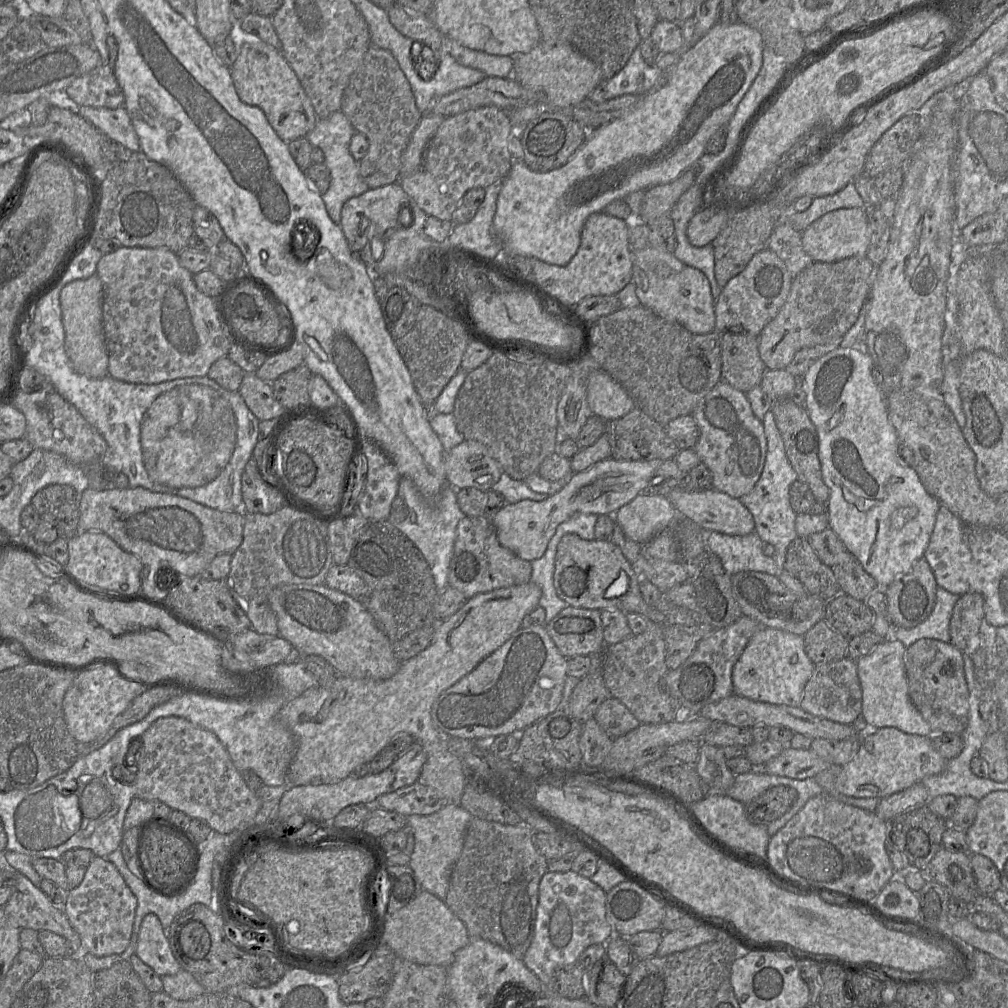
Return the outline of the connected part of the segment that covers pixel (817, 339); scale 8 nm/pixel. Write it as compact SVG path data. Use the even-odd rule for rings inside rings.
M861 256L836 262L814 261L794 276L786 302L758 336L759 355L767 369L785 369L799 350L841 340L856 322L861 308L869 297L875 270L876 266L866 256Z

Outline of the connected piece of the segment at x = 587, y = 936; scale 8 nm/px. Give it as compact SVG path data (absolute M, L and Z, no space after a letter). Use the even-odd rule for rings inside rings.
M570 870L568 872L547 871L539 883L539 897L536 909L535 933L523 962L544 985L549 985L554 973L577 962L580 954L590 945L606 944L614 929L606 919L607 893L590 878Z

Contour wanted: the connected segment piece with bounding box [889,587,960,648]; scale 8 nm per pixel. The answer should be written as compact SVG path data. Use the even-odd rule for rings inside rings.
M939 588L929 617L914 628L893 628L889 638L899 640L907 648L920 639L935 639L950 644L949 625L955 603L960 596Z

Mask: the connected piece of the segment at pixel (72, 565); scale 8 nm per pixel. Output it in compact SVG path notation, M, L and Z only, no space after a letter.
M98 531L79 532L69 538L67 544L66 567L77 580L125 594L141 591L141 561L134 554L119 547L108 535Z

